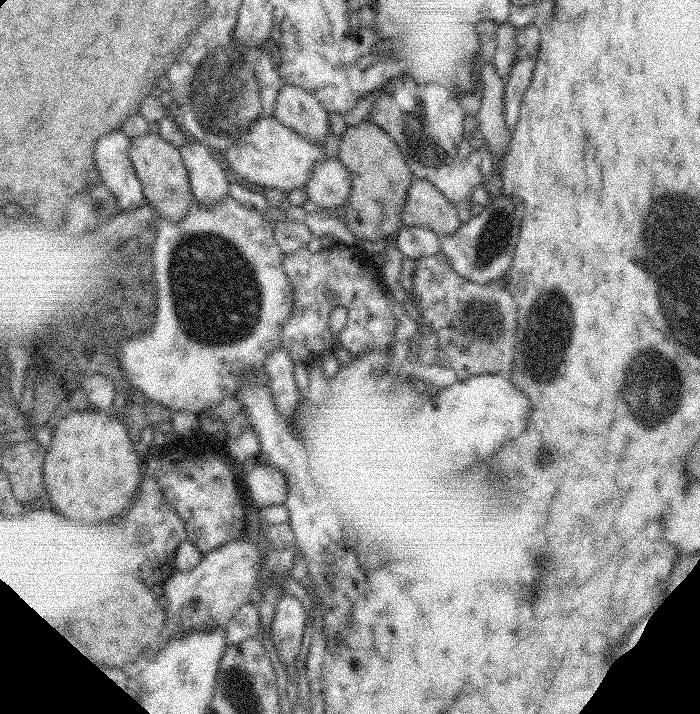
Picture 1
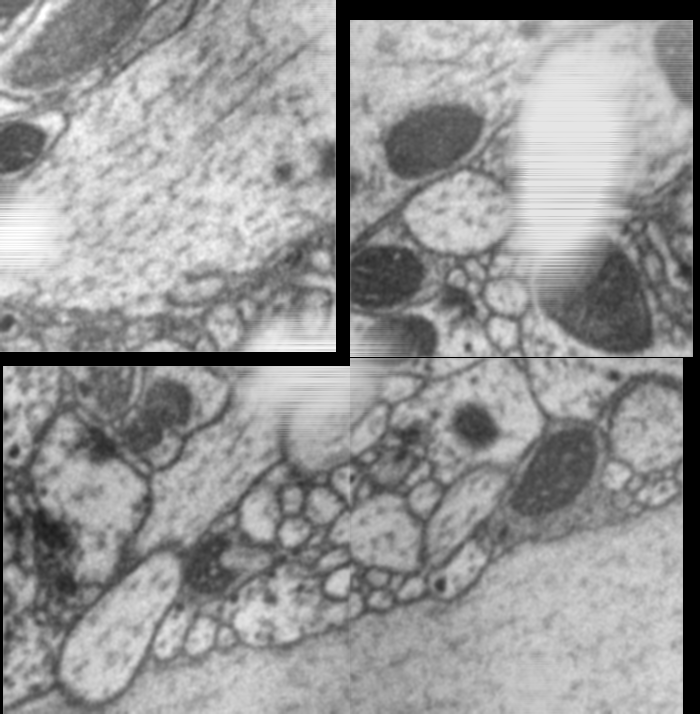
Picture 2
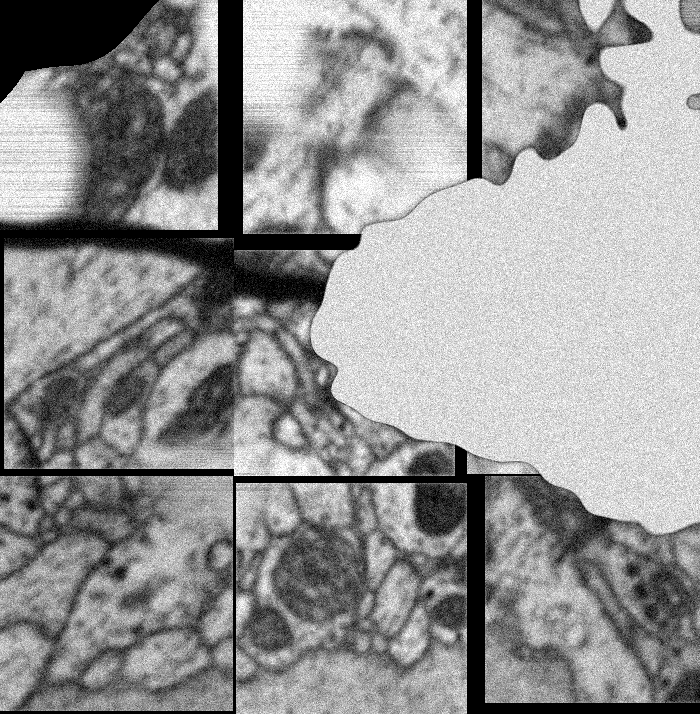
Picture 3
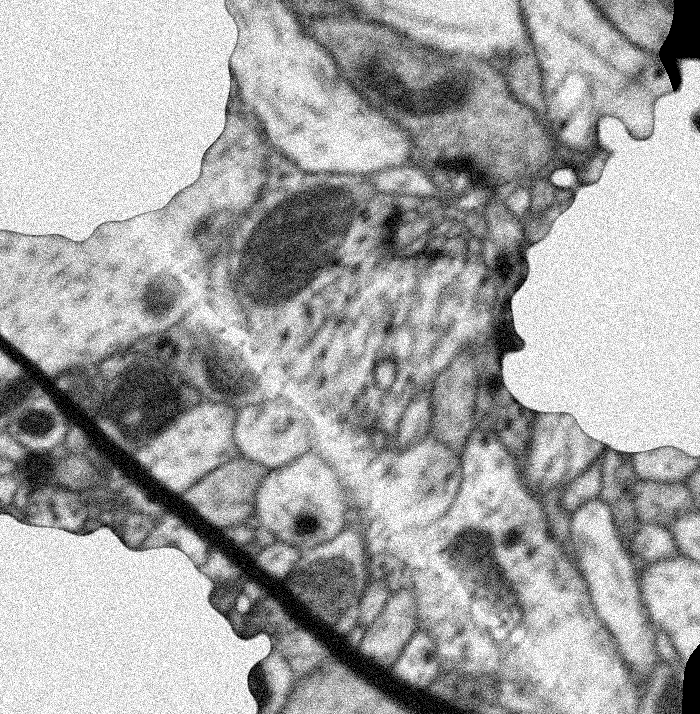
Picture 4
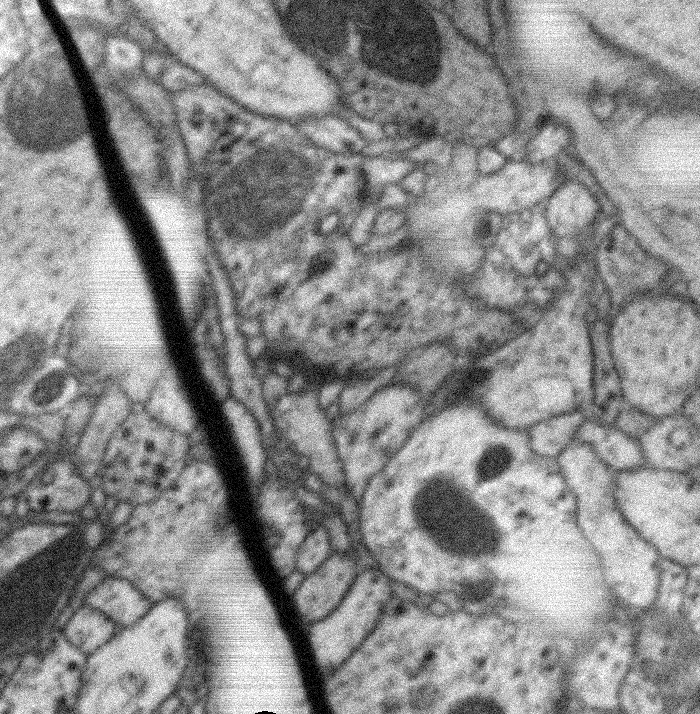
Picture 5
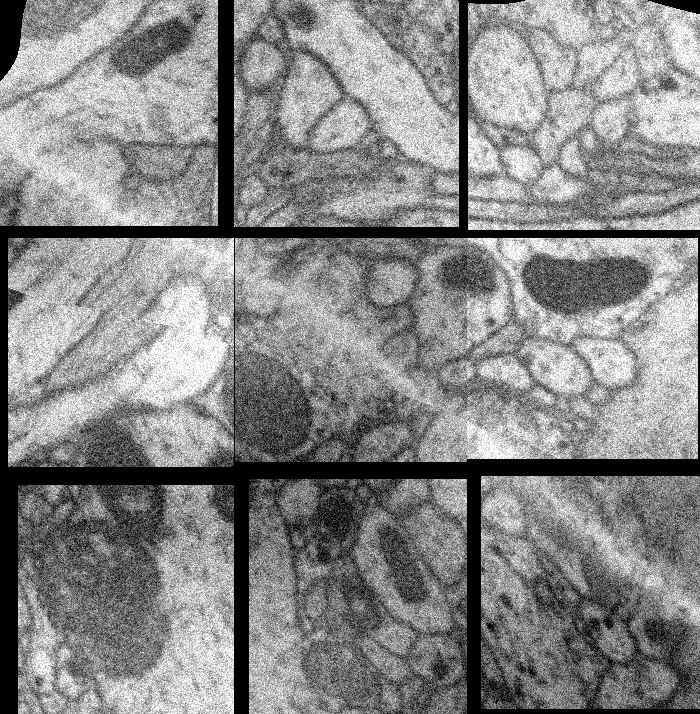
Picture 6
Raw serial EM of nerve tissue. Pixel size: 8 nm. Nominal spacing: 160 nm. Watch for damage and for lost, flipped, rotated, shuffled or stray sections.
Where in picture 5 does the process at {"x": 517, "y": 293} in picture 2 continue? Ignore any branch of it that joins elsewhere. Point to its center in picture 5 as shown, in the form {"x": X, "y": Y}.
{"x": 573, "y": 209}

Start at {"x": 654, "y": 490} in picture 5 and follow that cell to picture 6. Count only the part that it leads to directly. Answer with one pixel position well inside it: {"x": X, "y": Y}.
{"x": 677, "y": 110}

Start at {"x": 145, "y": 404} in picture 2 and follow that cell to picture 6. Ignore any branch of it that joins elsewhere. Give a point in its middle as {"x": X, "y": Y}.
{"x": 388, "y": 559}

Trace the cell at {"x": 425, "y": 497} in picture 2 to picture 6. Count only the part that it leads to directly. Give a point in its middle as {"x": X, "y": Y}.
{"x": 503, "y": 367}

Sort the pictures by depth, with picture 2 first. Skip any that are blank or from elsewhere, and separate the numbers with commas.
2, 1, 3, 6, 4, 5

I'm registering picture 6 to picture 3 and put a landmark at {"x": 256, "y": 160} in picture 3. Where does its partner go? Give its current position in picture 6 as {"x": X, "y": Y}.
{"x": 141, "y": 436}

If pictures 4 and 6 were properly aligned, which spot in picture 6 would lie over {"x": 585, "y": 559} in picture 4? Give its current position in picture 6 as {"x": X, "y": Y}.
{"x": 597, "y": 200}

